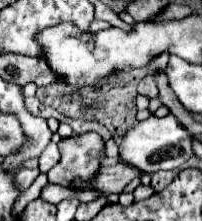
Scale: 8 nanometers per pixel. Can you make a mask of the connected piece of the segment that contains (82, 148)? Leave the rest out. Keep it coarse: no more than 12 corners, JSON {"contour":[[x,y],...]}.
{"contour":[[95,132],[61,140],[51,184],[89,182],[105,156]]}

